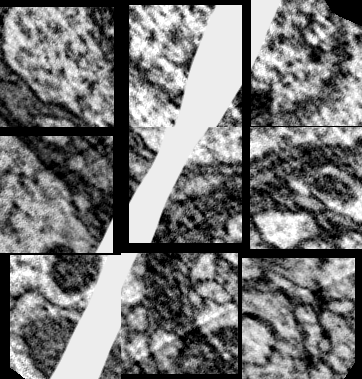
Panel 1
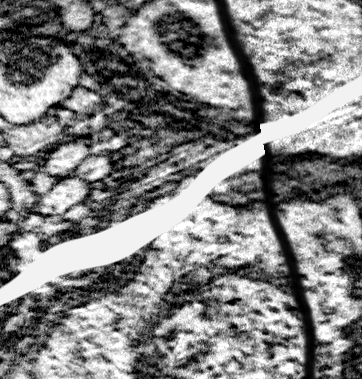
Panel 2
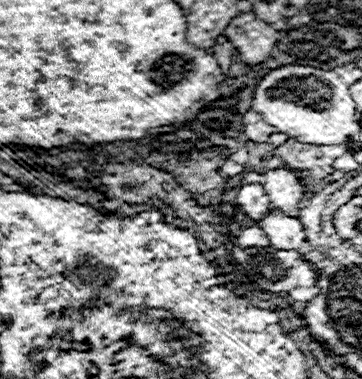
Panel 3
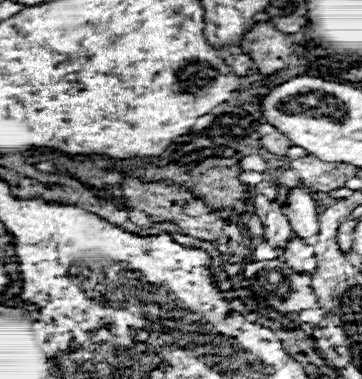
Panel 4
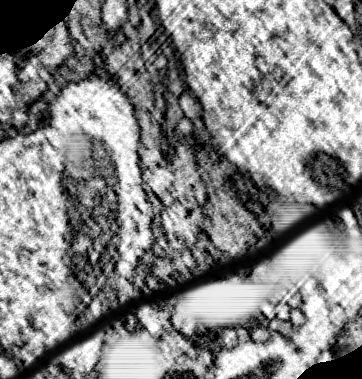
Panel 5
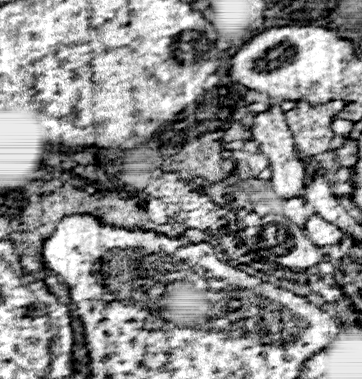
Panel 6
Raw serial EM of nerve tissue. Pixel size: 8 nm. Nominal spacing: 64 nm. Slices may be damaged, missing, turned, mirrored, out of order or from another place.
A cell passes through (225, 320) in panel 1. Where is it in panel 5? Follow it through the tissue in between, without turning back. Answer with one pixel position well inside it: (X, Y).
(330, 269)

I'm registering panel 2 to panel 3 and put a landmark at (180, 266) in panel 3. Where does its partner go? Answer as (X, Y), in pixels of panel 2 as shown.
(178, 261)

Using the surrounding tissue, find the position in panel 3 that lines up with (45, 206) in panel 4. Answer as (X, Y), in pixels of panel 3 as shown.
(27, 202)

